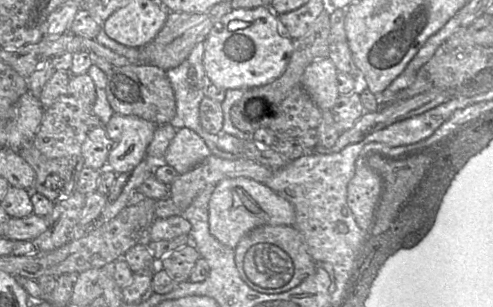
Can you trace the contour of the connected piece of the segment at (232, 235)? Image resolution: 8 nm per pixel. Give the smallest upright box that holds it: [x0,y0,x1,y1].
[209,177,295,248]

